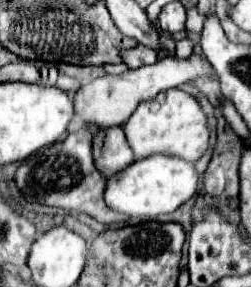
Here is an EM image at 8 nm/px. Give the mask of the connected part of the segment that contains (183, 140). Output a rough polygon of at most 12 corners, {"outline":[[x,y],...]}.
{"outline":[[181,89],[141,101],[123,125],[135,159],[197,161],[209,145]]}

